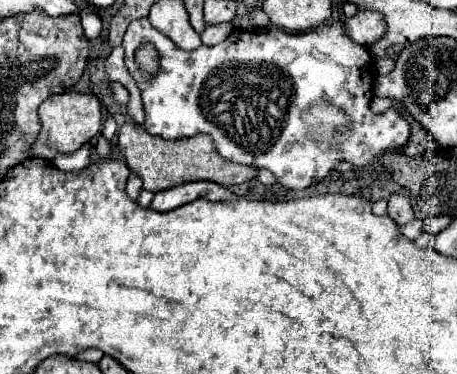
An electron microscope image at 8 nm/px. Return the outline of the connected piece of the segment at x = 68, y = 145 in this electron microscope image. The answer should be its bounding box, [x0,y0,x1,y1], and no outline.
[30,92,104,160]

